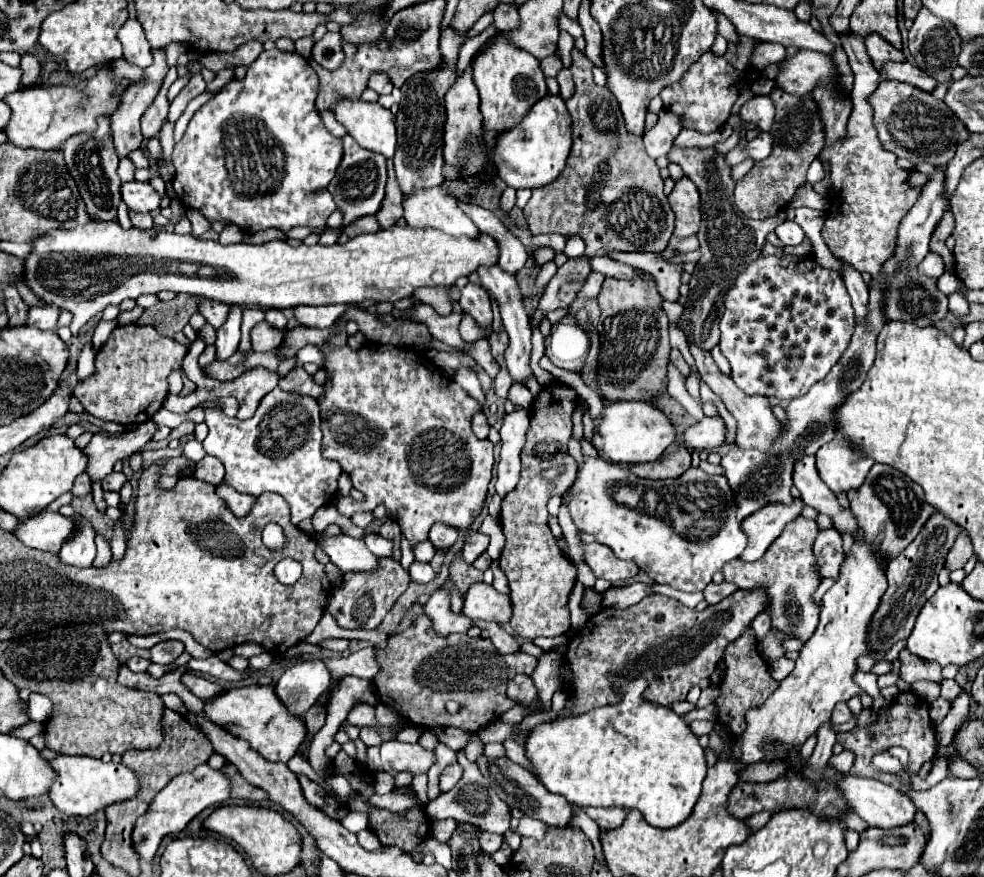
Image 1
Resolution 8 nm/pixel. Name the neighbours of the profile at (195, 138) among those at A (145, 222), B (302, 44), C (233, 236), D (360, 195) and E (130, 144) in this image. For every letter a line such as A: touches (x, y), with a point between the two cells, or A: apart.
A: apart
B: touches (300, 55)
C: touches (238, 226)
D: touches (334, 175)
E: apart

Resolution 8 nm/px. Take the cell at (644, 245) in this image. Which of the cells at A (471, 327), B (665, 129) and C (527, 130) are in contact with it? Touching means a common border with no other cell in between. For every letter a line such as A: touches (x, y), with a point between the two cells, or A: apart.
A: apart
B: touches (645, 149)
C: touches (569, 152)

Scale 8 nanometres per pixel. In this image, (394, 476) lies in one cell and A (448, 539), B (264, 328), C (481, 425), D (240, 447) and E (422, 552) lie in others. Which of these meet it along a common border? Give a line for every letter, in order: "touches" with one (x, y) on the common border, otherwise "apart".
A: touches (445, 525)
B: touches (283, 340)
C: touches (473, 431)
D: touches (322, 439)
E: touches (419, 542)

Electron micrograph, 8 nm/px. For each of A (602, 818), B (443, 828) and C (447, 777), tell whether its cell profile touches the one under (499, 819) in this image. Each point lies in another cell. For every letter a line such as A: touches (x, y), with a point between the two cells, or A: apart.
A: apart
B: touches (445, 818)
C: touches (459, 778)

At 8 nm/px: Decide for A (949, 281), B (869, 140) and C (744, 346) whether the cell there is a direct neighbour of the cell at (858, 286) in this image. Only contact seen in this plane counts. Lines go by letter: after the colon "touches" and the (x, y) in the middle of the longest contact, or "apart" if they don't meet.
A: apart
B: touches (852, 266)
C: touches (849, 296)

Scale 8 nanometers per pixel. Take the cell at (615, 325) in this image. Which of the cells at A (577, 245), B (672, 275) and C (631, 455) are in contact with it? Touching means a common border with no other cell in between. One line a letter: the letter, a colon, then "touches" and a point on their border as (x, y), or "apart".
A: apart
B: touches (657, 290)
C: touches (627, 400)

